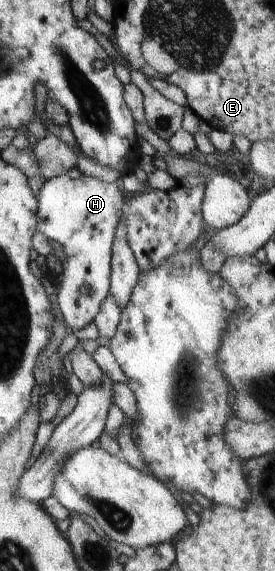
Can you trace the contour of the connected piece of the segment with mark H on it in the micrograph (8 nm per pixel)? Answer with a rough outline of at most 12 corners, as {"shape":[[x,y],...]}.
{"shape":[[52,177],[37,231],[62,260],[57,312],[86,328],[110,294],[118,182]]}

